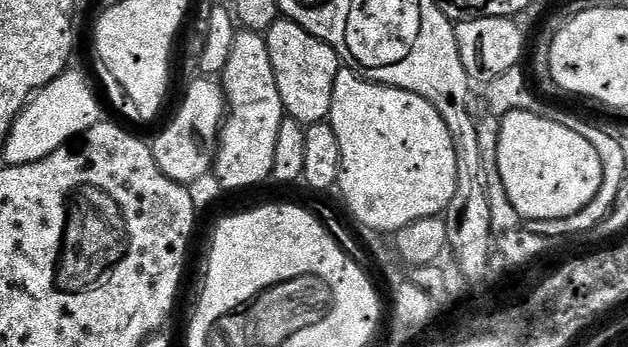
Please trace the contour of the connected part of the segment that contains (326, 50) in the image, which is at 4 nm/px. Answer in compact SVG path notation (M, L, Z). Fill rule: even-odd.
M283 17L277 19L276 24L267 31L266 38L270 49L270 65L274 65L274 81L278 81L278 93L282 97L282 105L287 118L297 119L305 125L325 122L334 97L334 81L342 66L336 50L326 41L306 33L302 25Z

